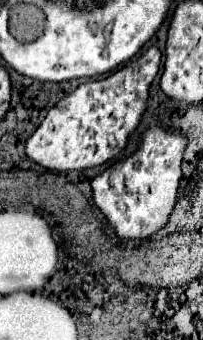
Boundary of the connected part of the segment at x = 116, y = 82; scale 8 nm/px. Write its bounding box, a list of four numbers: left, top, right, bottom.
[25,44,161,170]

